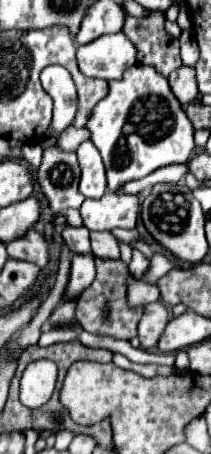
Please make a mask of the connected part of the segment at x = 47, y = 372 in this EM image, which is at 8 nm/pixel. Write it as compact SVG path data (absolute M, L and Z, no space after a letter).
M31 361L21 377L21 403L25 407L43 407L55 389L57 365L53 361Z

